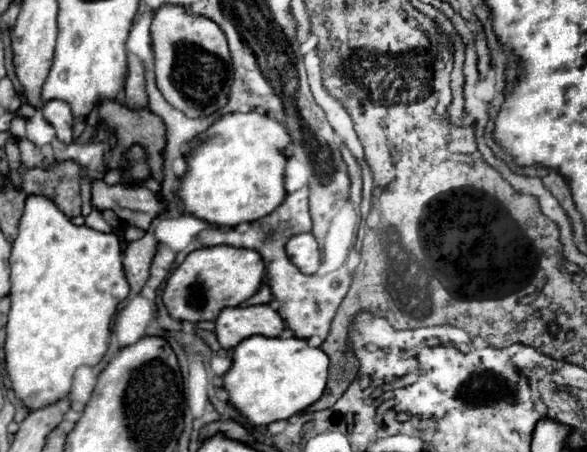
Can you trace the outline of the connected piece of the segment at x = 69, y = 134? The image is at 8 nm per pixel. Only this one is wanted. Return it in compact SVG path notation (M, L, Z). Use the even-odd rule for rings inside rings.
M51 100L43 104L43 116L45 120L55 128L57 138L61 142L73 142L73 120L75 116L71 114L71 106L63 100Z

